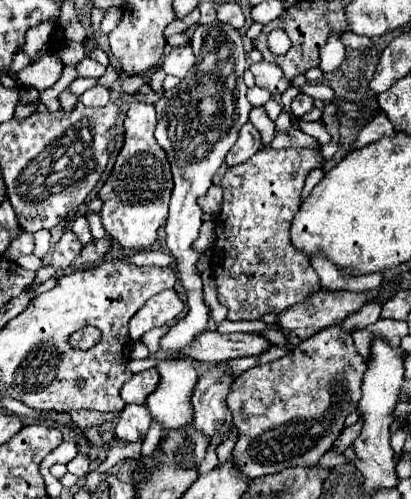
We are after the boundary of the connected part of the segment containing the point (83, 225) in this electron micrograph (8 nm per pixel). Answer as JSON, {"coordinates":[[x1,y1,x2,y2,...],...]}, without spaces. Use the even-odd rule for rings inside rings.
{"coordinates":[[86,217,74,219,74,221,70,223,70,227,72,227,72,231,78,235,78,239,82,241,82,245,86,245,86,243,92,241,92,233,90,233,90,225,88,225]]}

